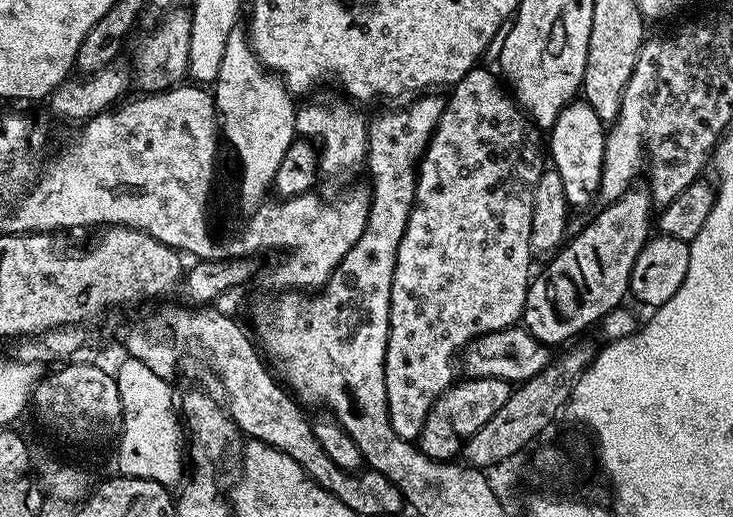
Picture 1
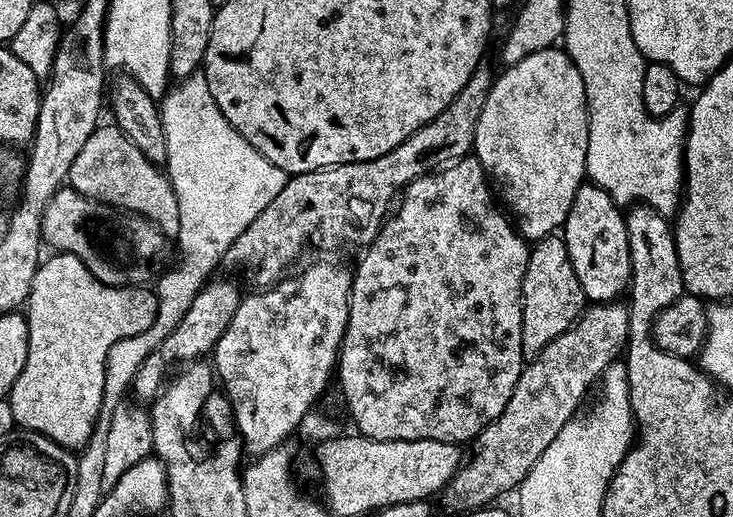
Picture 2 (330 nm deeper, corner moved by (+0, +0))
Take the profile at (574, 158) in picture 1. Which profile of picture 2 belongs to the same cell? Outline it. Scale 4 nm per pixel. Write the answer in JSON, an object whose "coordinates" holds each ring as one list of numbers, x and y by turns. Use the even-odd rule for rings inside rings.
{"coordinates":[[585,182,580,185,578,194,570,206,570,214,564,220,562,239,570,254,570,262,574,262,574,274,578,274,578,282,582,286,585,297,592,302,616,302,625,295,632,279,630,270,630,246,626,242,625,213,621,205,616,204,606,194,606,190,597,184]]}

